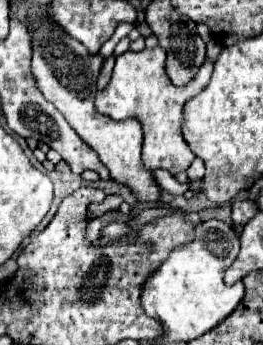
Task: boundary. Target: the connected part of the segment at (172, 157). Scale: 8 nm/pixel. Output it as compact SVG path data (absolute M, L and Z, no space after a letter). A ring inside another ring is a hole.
M160 46L152 50L144 48L142 52L124 52L122 56L118 56L112 80L108 82L106 90L98 90L96 94L96 110L100 114L110 116L112 120L138 118L144 132L144 146L142 146L144 166L150 170L162 168L168 170L172 176L176 176L178 172L184 172L196 158L192 156L190 146L184 142L180 134L182 108L190 98L194 98L194 94L198 94L198 90L204 90L204 86L212 76L212 64L206 60L204 66L198 70L196 78L186 86L178 88L170 82L164 70L164 60L166 52Z

